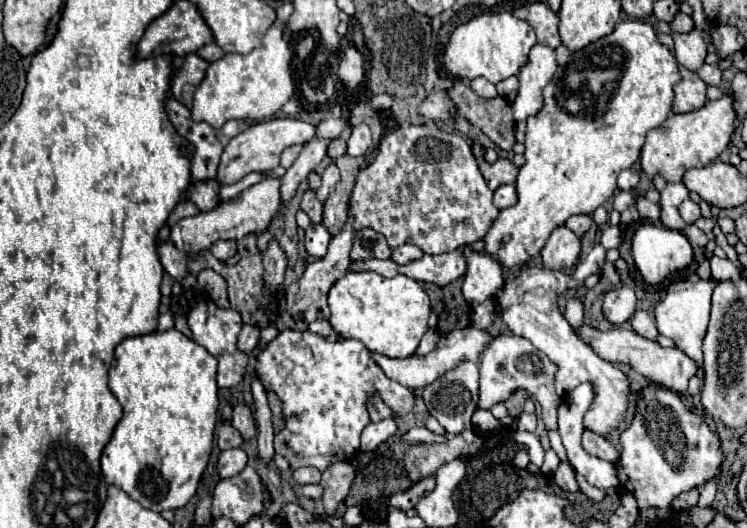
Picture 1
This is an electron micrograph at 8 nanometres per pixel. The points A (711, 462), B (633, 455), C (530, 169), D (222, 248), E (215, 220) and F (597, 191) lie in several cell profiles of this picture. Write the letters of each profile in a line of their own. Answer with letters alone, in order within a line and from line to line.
A B
C F
D
E

